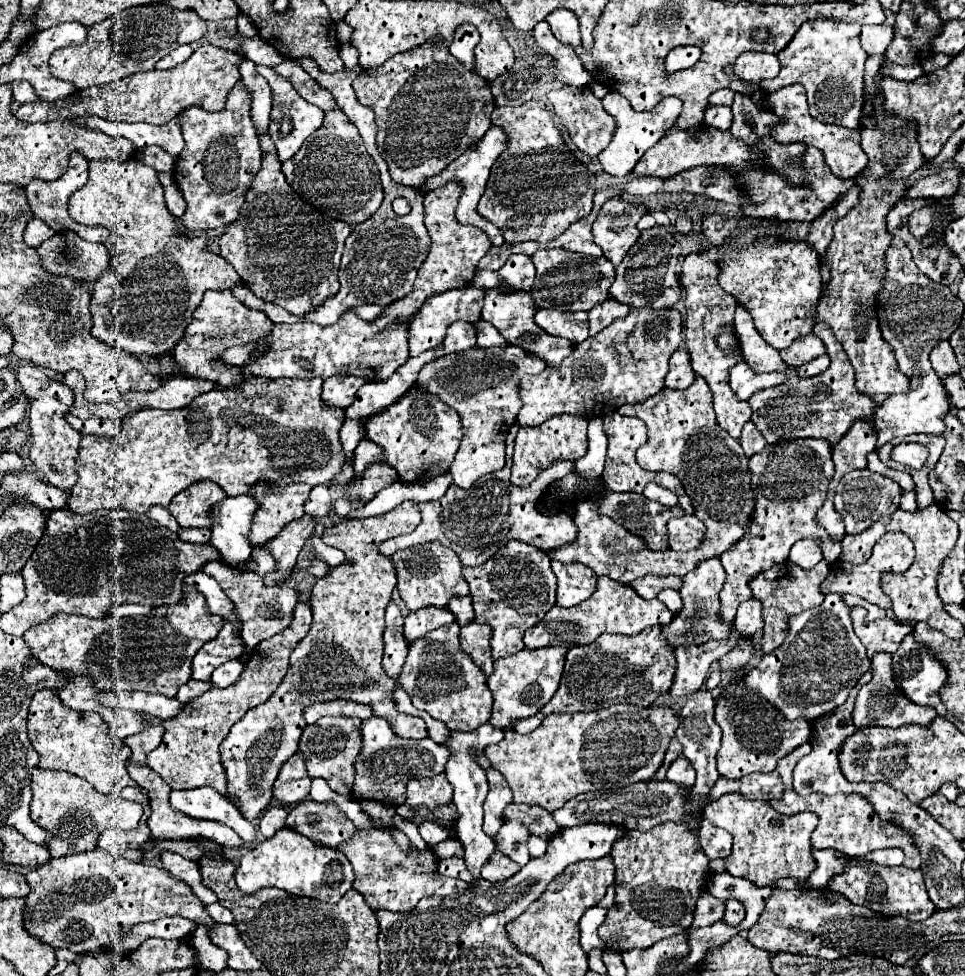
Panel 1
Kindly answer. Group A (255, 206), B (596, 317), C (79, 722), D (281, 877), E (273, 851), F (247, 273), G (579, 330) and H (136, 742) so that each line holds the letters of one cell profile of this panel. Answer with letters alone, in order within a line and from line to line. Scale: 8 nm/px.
A F
B
C
D E
G
H

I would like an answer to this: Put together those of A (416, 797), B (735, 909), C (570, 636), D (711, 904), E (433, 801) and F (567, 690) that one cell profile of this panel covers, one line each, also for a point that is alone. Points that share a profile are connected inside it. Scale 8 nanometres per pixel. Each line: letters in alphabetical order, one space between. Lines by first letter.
A E
B
C
D
F

